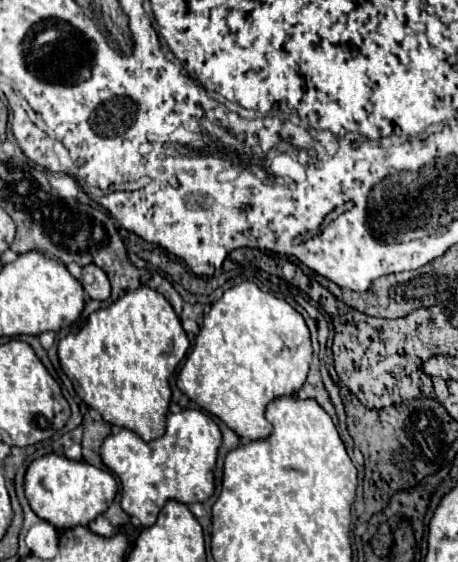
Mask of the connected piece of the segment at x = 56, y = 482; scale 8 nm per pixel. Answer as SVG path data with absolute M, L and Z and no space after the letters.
M46 454L34 460L26 472L26 498L38 518L54 524L58 530L88 526L96 516L106 512L118 492L114 476L88 462L76 462L66 456Z

